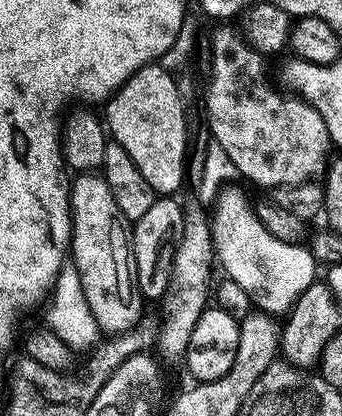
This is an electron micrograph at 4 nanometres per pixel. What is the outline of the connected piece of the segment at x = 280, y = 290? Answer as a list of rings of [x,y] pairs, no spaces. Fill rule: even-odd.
[[[228,185],[216,197],[216,206],[210,209],[210,220],[212,228],[212,241],[215,249],[215,260],[224,268],[223,276],[227,280],[238,283],[240,288],[244,288],[248,293],[251,304],[256,305],[257,310],[268,315],[287,314],[297,299],[310,287],[312,282],[317,280],[318,262],[312,256],[312,250],[307,244],[292,244],[283,242],[282,239],[275,238],[267,230],[267,227],[260,221],[257,213],[257,206],[248,202],[248,197],[236,185]]]

